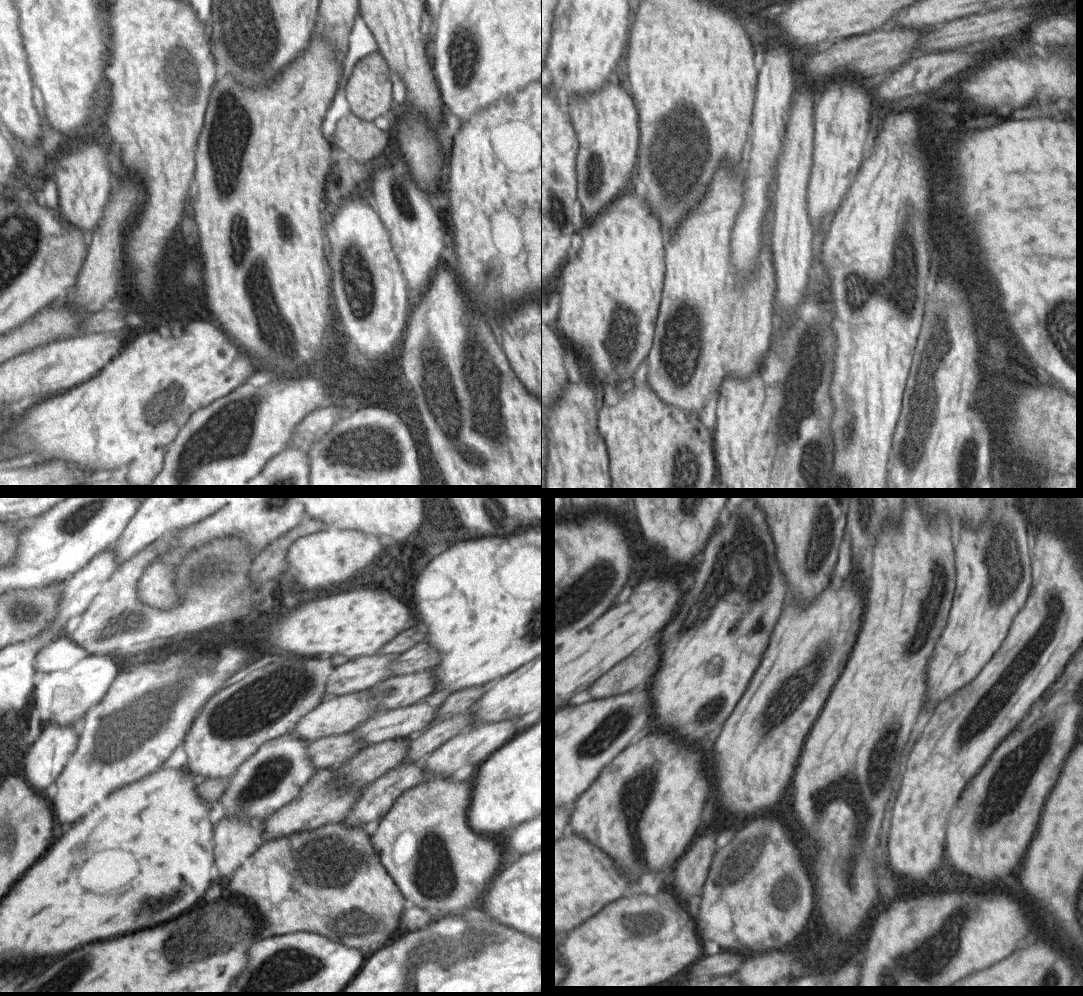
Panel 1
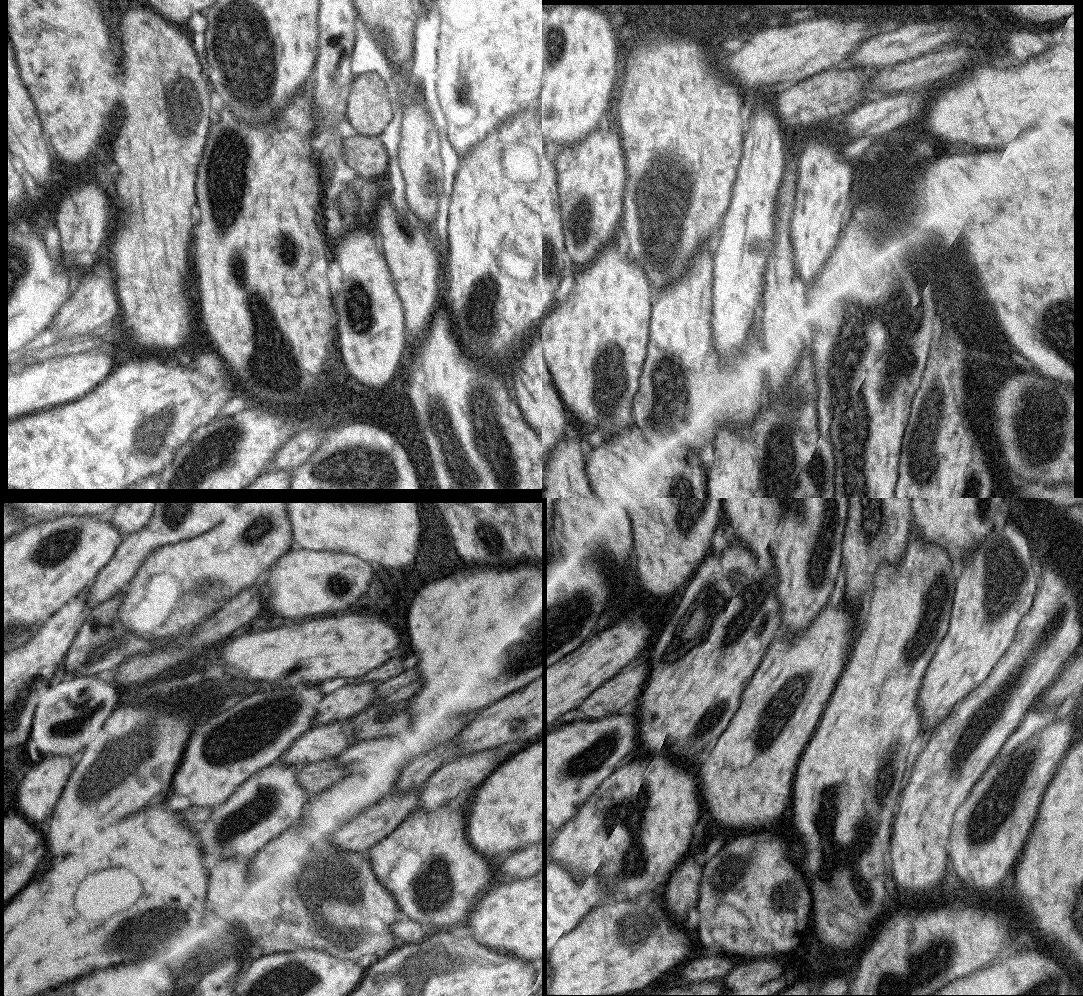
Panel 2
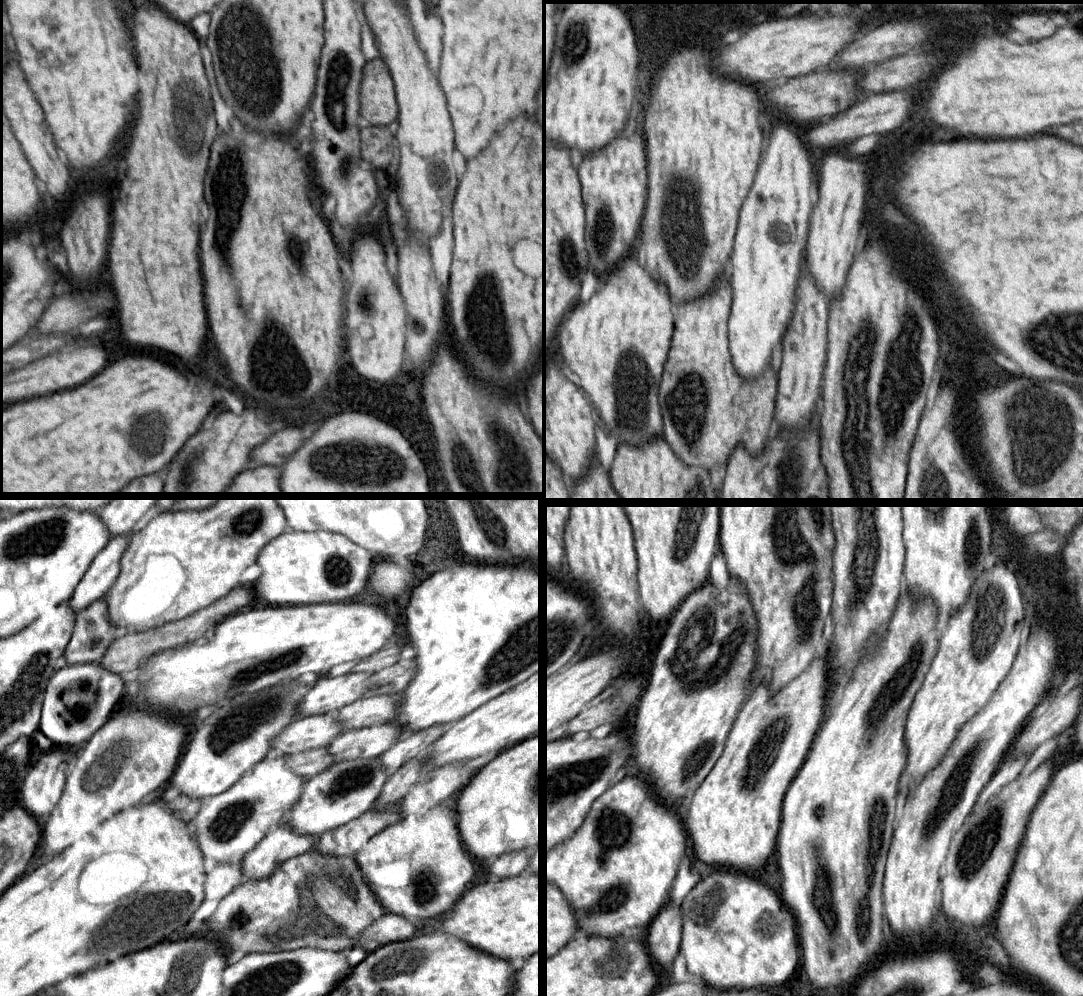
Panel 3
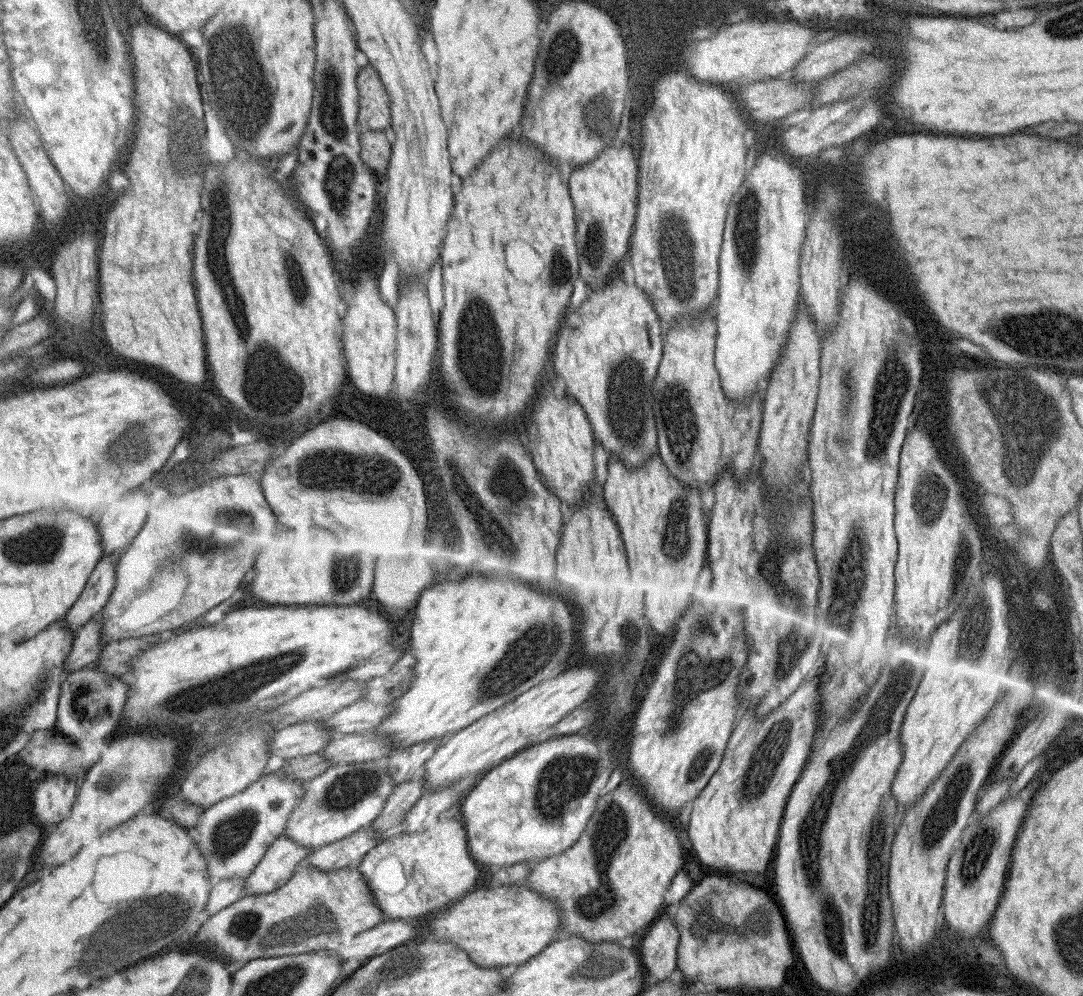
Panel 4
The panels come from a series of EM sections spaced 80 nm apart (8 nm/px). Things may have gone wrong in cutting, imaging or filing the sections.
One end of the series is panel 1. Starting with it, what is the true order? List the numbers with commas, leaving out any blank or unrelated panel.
1, 2, 3, 4

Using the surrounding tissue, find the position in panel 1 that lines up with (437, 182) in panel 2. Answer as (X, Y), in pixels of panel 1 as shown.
(438, 166)

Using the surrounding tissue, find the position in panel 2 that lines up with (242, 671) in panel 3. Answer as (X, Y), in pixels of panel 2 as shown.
(240, 687)

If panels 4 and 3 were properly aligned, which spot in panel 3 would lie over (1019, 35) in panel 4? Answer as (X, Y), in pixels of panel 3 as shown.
(1028, 40)

